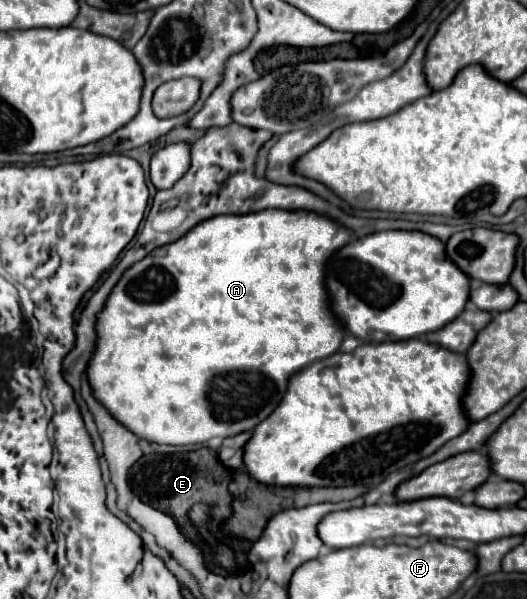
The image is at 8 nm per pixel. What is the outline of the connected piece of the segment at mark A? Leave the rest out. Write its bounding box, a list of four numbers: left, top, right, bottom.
[88,209,352,445]

